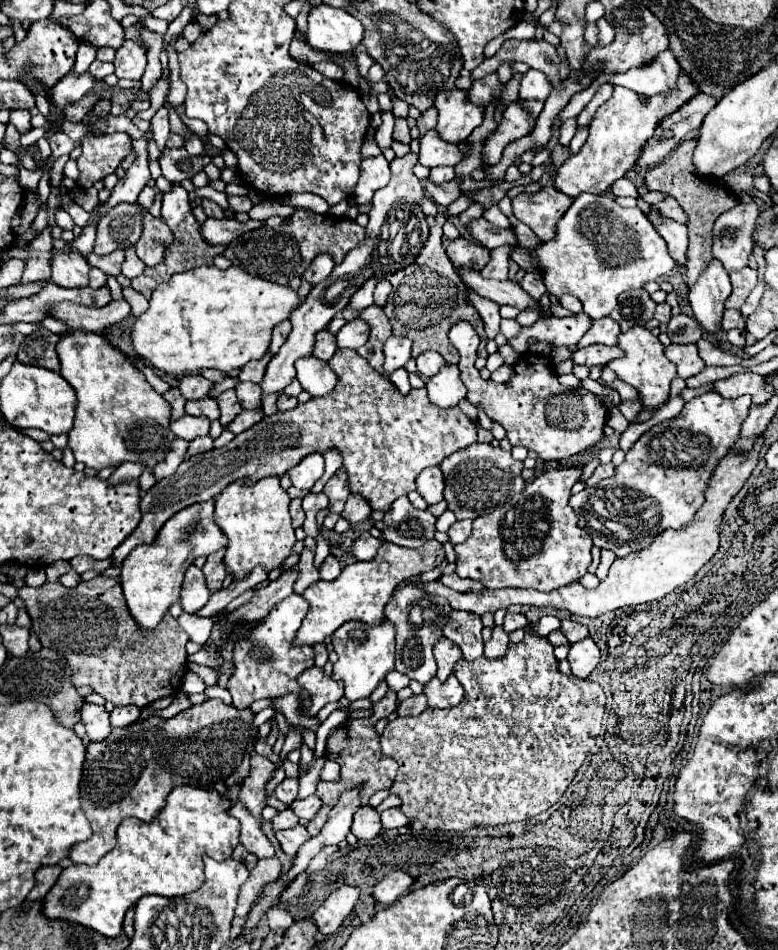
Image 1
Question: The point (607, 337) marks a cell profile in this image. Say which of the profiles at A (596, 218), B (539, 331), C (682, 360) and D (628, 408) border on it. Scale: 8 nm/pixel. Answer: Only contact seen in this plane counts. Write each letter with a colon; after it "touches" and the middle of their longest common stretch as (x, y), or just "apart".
A: touches (600, 317)
B: touches (584, 333)
C: apart
D: apart

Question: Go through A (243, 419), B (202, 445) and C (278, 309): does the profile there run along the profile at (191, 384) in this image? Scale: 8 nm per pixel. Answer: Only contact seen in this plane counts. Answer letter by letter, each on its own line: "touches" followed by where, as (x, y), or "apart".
A: apart
B: apart
C: touches (188, 373)

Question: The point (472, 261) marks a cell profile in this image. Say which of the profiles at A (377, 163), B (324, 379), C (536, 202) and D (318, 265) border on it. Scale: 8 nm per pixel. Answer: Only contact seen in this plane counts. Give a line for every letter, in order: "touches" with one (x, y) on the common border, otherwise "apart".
A: apart
B: apart
C: apart
D: apart

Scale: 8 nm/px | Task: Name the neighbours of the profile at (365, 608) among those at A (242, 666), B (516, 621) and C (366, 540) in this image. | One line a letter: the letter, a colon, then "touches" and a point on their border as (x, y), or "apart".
A: touches (301, 623)
B: apart
C: touches (374, 555)

